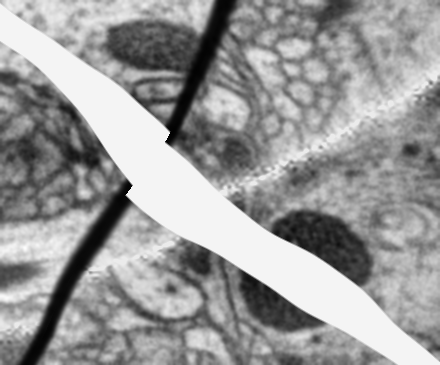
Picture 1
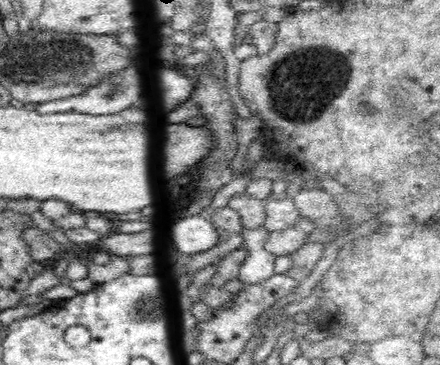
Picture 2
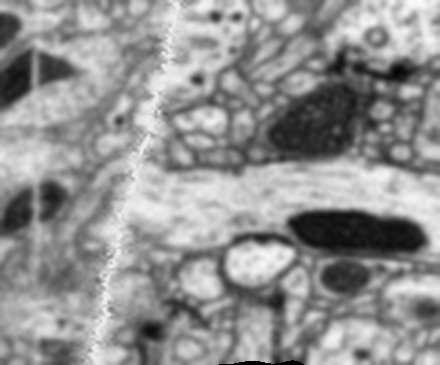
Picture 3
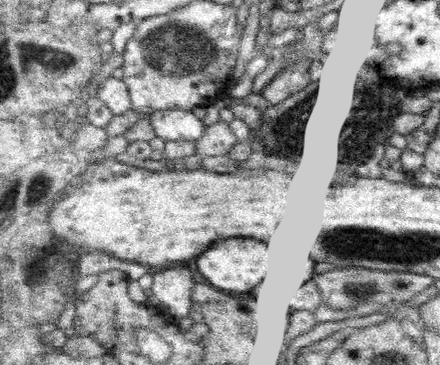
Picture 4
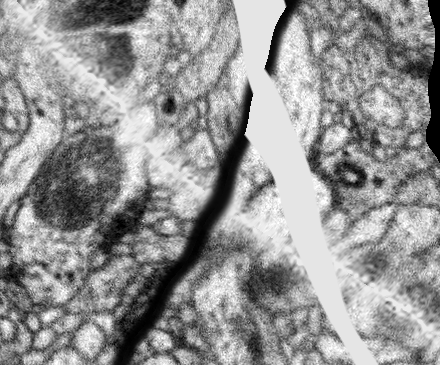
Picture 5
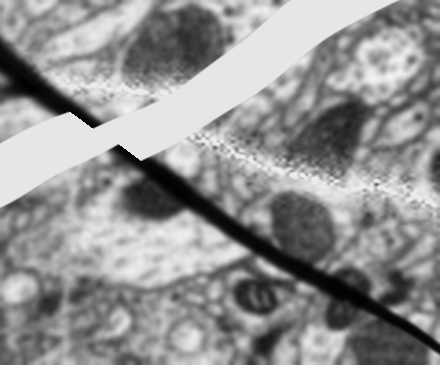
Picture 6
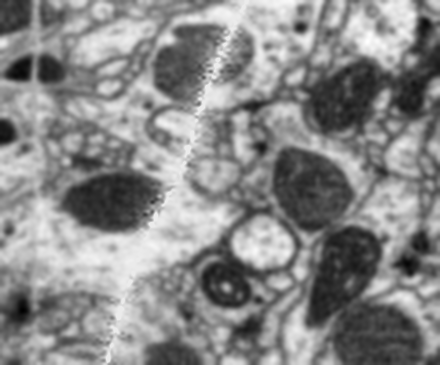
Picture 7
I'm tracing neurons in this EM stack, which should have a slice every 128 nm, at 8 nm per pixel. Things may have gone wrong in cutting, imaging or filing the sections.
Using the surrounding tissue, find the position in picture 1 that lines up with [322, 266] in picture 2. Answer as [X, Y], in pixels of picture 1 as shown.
[341, 59]

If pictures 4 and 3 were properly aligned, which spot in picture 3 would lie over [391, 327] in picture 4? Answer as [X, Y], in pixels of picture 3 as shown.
[366, 310]

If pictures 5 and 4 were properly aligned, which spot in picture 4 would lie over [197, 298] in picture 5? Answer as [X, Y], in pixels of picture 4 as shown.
[368, 193]

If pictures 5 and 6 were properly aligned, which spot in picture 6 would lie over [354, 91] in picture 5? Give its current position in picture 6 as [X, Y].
[170, 314]

